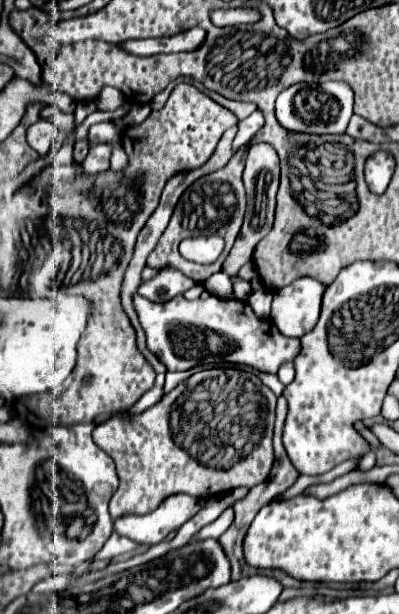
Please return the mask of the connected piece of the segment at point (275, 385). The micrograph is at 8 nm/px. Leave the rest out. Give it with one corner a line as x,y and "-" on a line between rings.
256,372
258,374
258,378
276,394
276,396
280,396
282,394
282,390
284,390
284,386
280,384
280,380
278,380
278,376
272,376
272,374
264,374
264,372

